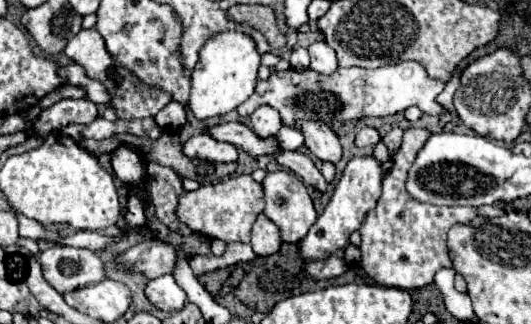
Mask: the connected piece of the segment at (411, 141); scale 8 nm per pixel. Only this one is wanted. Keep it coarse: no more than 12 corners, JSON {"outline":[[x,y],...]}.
{"outline":[[407,129],[361,231],[375,283],[419,289],[451,267],[453,223],[475,207],[405,195],[405,175],[431,133]]}

